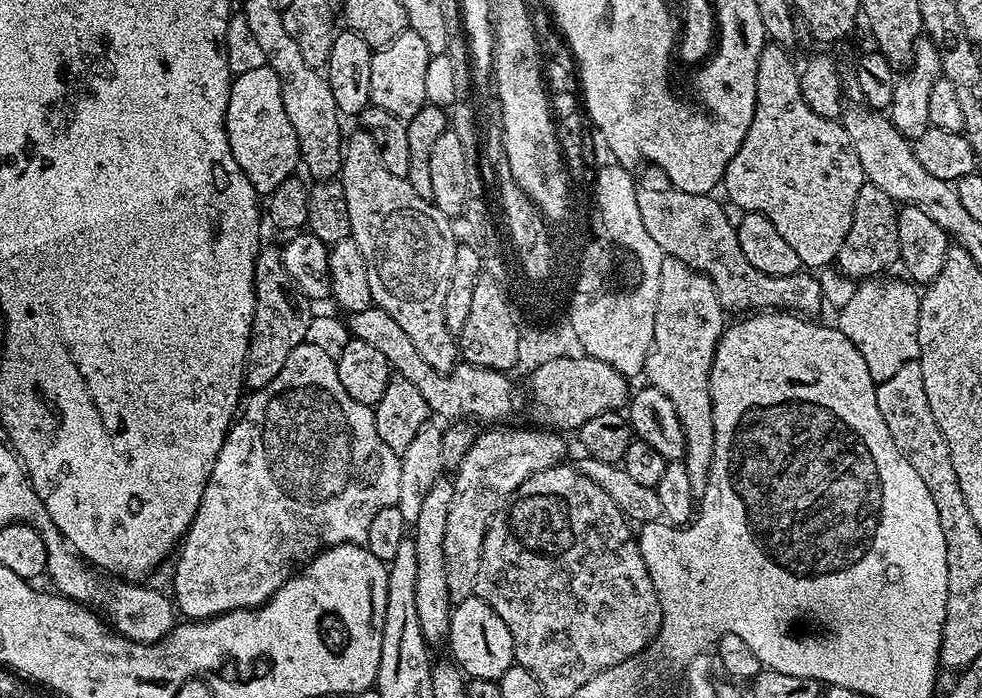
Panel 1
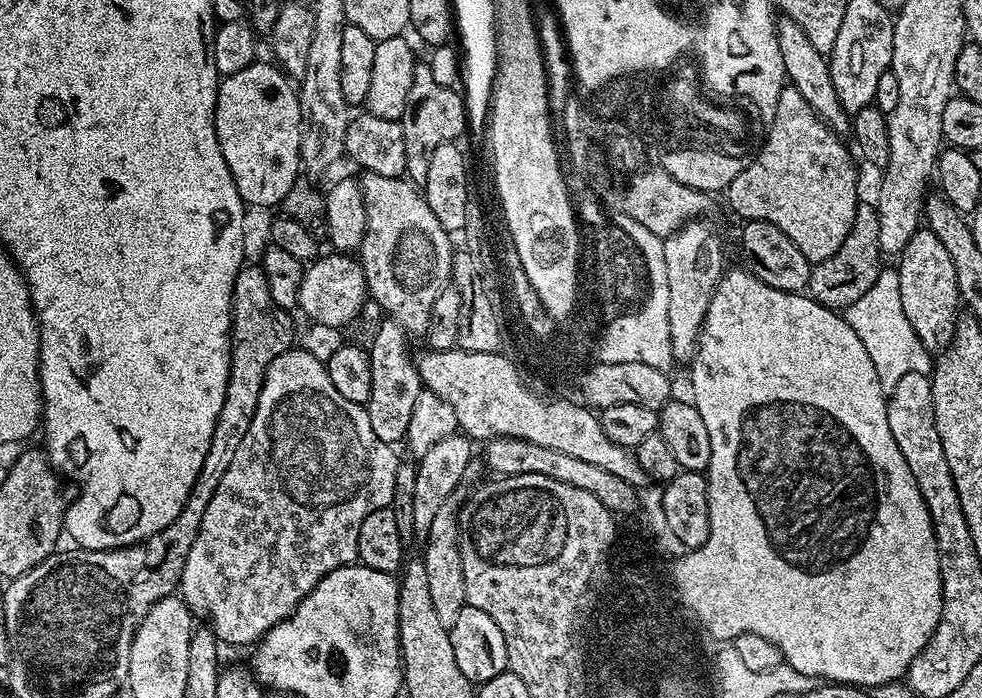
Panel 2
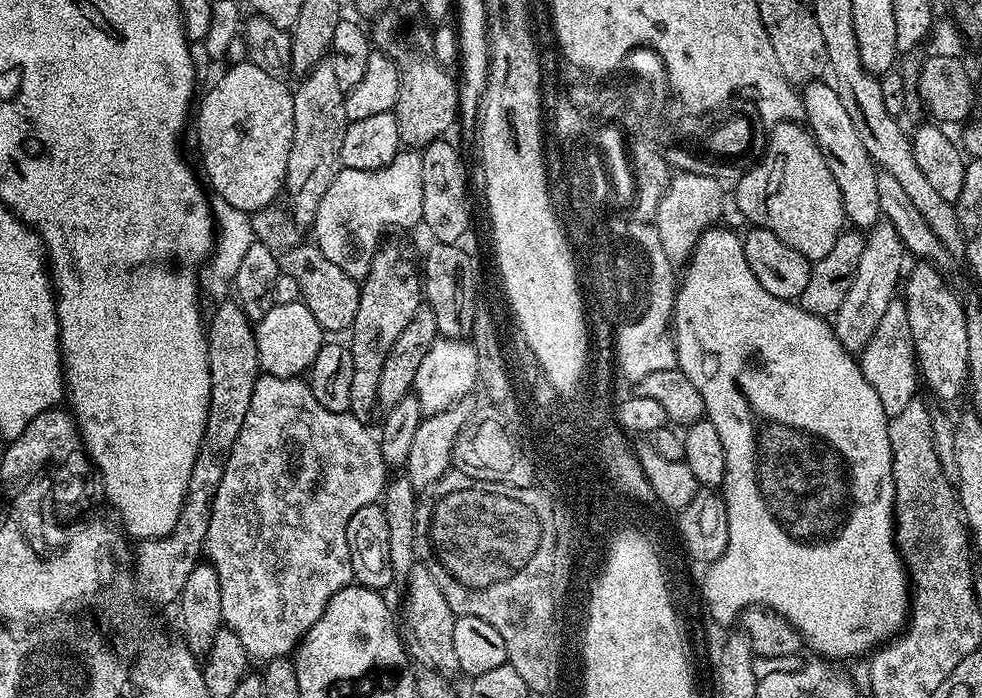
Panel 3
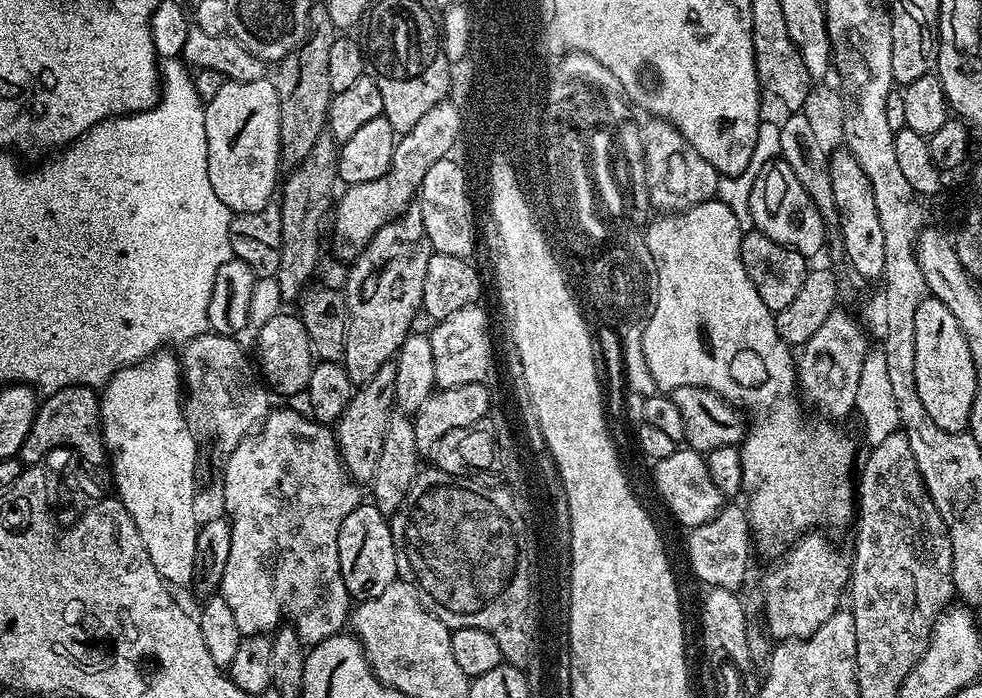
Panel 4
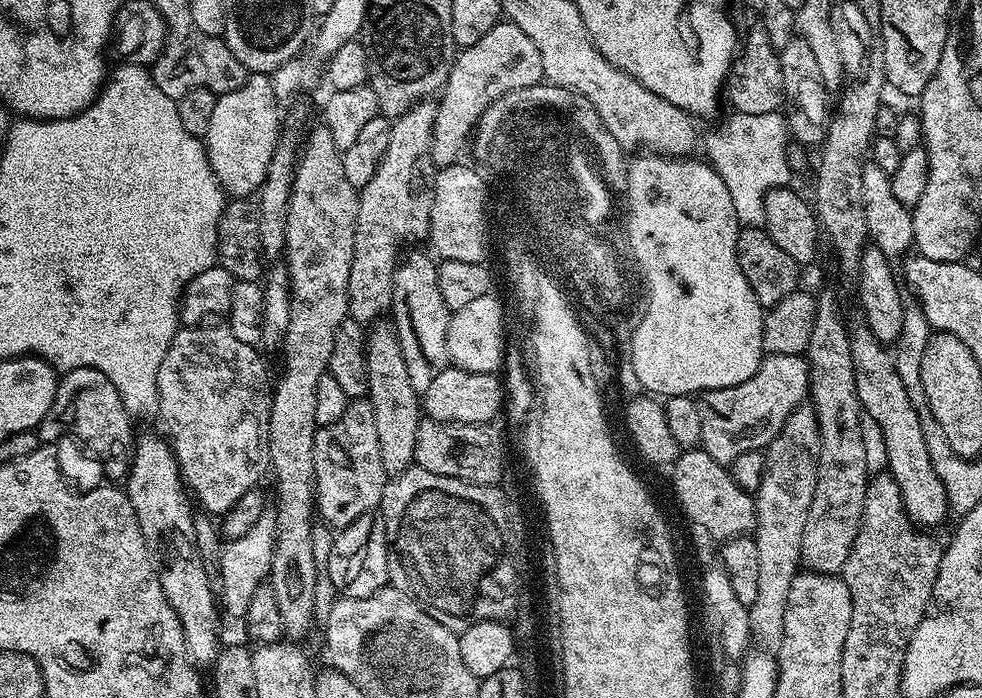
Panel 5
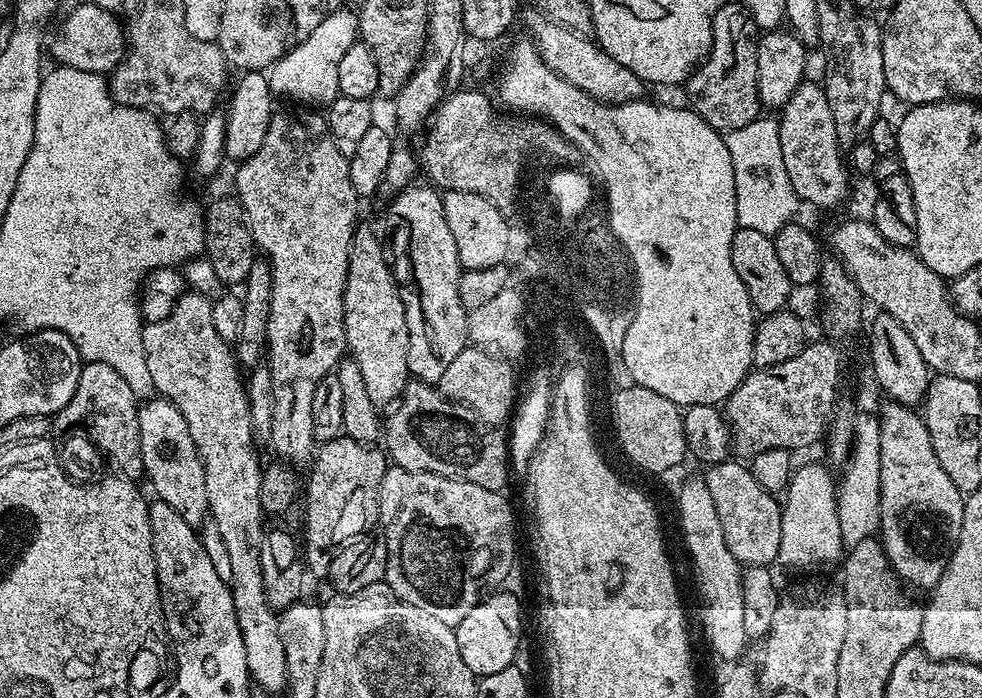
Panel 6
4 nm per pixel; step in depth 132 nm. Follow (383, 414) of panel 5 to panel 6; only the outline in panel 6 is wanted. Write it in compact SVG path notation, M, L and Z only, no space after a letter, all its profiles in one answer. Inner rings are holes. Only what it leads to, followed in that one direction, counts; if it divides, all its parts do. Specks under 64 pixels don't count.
M364 222L357 223L356 232L352 235L352 249L350 250L350 262L348 263L348 277L346 278L346 290L344 291L344 333L346 334L347 355L358 362L358 367L362 370L362 378L366 382L366 391L370 393L370 402L374 402L374 406L381 410L387 409L389 406L395 405L400 399L400 395L404 393L404 387L408 385L410 373L408 371L408 355L410 354L410 334L406 330L406 310L404 309L404 297L402 289L396 283L396 277L392 275L391 263L386 259L386 248L380 245L380 236Z

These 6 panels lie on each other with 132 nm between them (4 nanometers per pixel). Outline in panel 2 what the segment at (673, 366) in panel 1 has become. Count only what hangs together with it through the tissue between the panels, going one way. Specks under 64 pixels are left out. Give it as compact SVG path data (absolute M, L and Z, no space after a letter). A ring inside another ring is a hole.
M707 219L688 221L672 236L663 237L667 289L670 290L669 326L673 354L677 361L691 361L696 355L700 328L710 306L710 298L720 285L720 277L726 271L724 252L716 232L707 224Z

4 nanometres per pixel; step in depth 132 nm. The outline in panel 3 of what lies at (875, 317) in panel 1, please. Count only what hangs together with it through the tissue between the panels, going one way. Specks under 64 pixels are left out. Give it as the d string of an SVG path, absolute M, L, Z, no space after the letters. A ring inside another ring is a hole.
M894 298L890 306L886 306L886 314L882 314L882 320L878 322L870 342L859 355L858 363L866 382L874 386L874 394L878 394L882 401L882 410L886 410L888 417L902 414L902 410L906 410L906 406L910 406L917 399L918 365L916 354L912 350L908 311L903 299Z

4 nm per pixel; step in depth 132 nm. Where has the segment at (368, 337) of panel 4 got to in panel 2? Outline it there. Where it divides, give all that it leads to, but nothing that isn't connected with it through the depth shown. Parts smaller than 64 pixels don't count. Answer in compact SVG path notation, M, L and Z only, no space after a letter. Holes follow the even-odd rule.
M384 322L375 329L372 344L368 348L370 358L370 398L366 405L370 427L382 442L393 446L399 445L410 430L410 418L414 414L414 402L422 391L420 375L416 369L413 355L408 354L409 333L402 325L395 322Z

